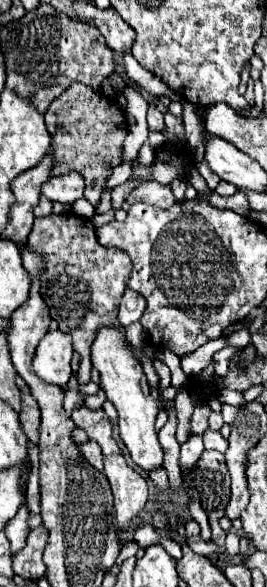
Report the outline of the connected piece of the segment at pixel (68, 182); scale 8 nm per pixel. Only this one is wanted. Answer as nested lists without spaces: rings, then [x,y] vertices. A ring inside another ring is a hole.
[[[77,172],[65,176],[51,176],[43,186],[41,194],[51,202],[73,204],[77,198],[83,198],[83,178]]]

